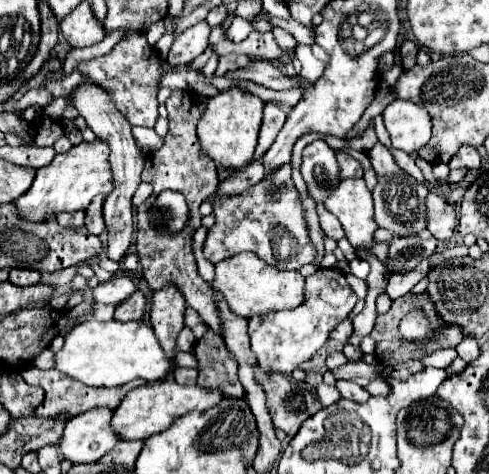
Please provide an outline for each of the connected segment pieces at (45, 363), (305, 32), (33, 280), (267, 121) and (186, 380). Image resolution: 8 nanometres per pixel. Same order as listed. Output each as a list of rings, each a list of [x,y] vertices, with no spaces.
[[[46,347],[46,349],[44,349],[40,355],[36,355],[36,357],[32,359],[32,363],[34,363],[36,367],[40,367],[40,369],[50,369],[50,367],[54,367],[52,357],[54,357],[52,349],[50,349],[50,347]]]
[[[277,17],[265,18],[273,26],[280,27],[294,36],[296,41],[301,44],[312,46],[315,44],[315,34],[313,29],[308,29],[302,24],[298,23],[291,17],[288,20]]]
[[[10,269],[10,283],[22,287],[22,285],[36,285],[40,281],[40,271],[36,269]]]
[[[266,103],[264,105],[260,139],[258,139],[258,147],[256,147],[256,155],[254,157],[260,157],[260,155],[264,155],[268,151],[270,143],[276,139],[276,135],[282,129],[284,121],[286,121],[286,109],[282,109],[276,103]]]
[[[178,367],[174,369],[174,379],[178,385],[196,385],[196,369],[186,369],[186,367]]]

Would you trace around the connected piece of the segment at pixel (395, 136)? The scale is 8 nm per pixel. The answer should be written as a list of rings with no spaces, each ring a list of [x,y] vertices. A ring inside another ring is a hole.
[[[396,99],[384,109],[382,117],[394,149],[416,153],[428,143],[432,123],[430,115],[422,107],[404,99]]]

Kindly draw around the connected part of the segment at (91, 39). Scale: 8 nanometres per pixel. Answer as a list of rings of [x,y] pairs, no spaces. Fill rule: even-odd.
[[[86,1],[60,21],[60,31],[72,47],[90,47],[102,41],[106,35],[104,27],[94,19]]]

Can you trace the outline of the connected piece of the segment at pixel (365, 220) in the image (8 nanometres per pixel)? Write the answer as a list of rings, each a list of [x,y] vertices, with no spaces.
[[[346,179],[342,183],[338,183],[334,187],[334,191],[328,195],[328,199],[324,201],[324,207],[338,217],[338,221],[342,223],[344,231],[346,231],[346,239],[352,243],[352,247],[362,247],[370,253],[374,253],[380,261],[386,261],[388,255],[388,243],[376,243],[372,239],[374,231],[378,229],[374,223],[374,207],[372,207],[372,193],[366,187],[364,179]]]

